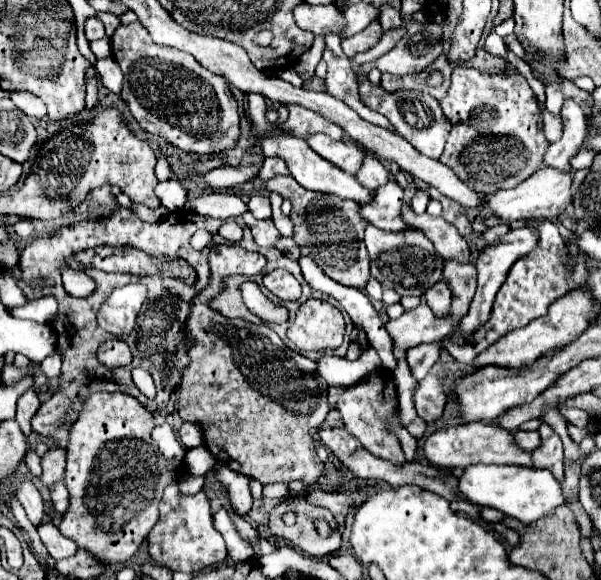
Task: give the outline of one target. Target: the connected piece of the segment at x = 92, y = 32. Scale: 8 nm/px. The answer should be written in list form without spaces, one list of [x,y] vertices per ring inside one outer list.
[[[96,16],[88,18],[88,20],[86,20],[86,38],[92,42],[92,40],[104,38],[104,36],[106,36],[106,34],[104,34],[104,24],[102,24]]]

